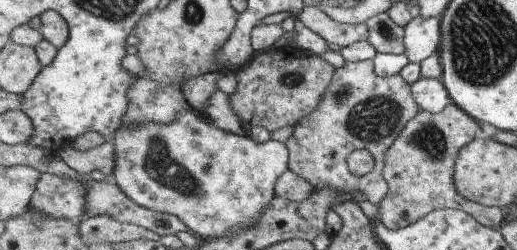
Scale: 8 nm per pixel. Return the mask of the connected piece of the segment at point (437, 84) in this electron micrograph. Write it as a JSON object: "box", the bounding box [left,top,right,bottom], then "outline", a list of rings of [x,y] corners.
{"box":[411,77,452,113],"outline":[[[422,77],[411,84],[411,90],[418,105],[432,113],[442,113],[452,101],[443,80]]]}

